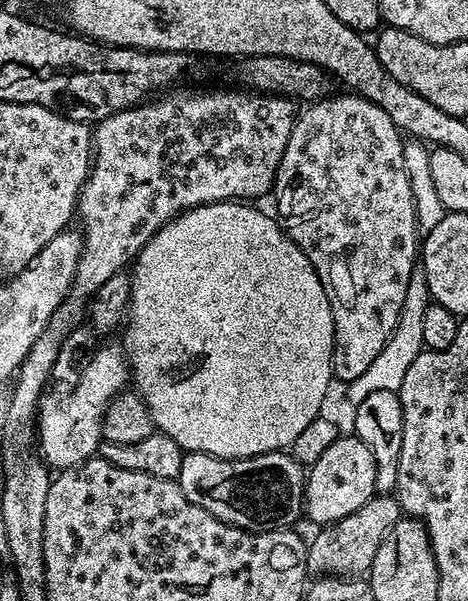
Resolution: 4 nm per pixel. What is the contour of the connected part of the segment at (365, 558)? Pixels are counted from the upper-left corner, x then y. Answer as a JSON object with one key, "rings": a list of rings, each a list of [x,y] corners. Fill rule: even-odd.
{"rings":[[[381,492],[372,498],[363,508],[351,512],[351,516],[343,516],[343,520],[331,522],[327,526],[322,526],[316,532],[313,542],[308,543],[305,552],[305,569],[313,576],[361,576],[369,571],[371,564],[375,560],[375,552],[379,552],[379,544],[383,544],[383,536],[397,521],[403,517],[401,505],[397,503],[396,497],[388,493]]]}

